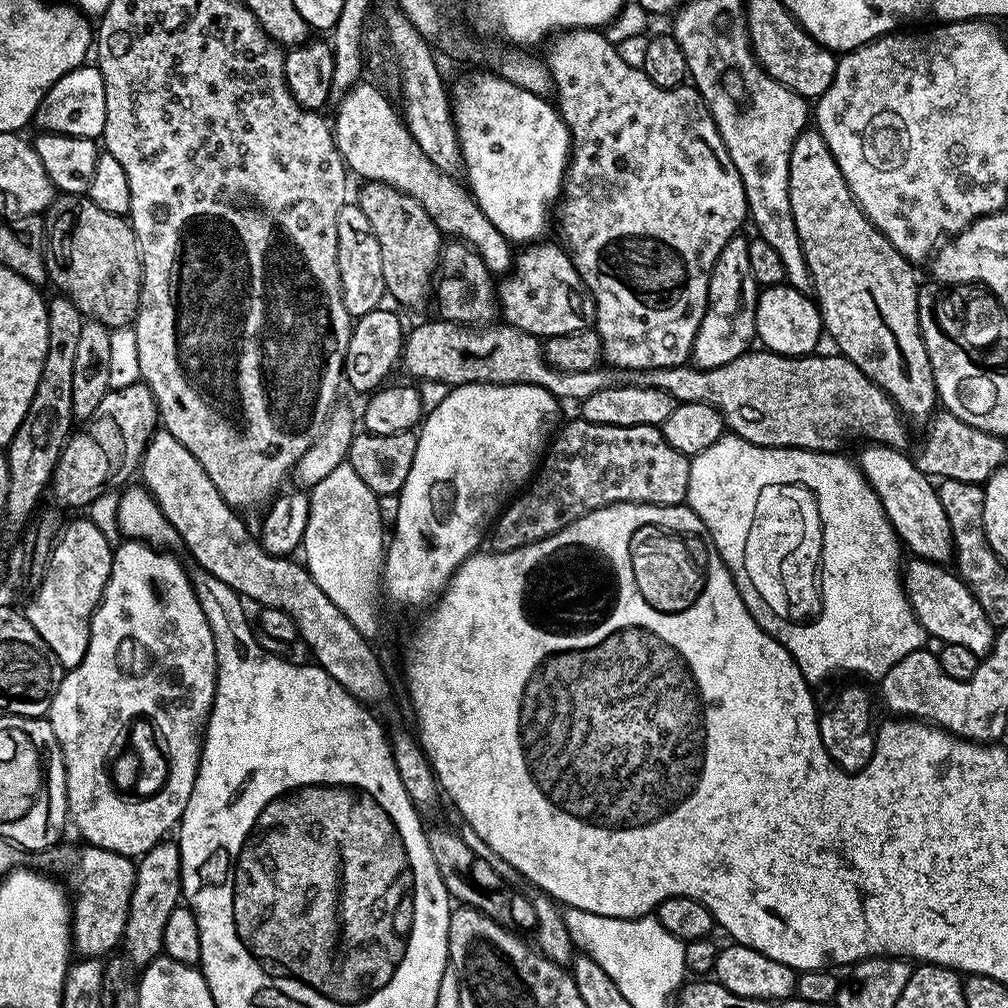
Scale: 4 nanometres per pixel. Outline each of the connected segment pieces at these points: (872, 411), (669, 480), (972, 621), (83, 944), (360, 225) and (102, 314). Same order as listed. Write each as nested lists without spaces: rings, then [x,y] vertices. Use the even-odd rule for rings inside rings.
[[[433,318],[425,324],[420,324],[416,329],[407,333],[404,350],[402,353],[402,368],[405,368],[411,379],[429,380],[432,384],[444,384],[443,386],[455,386],[458,384],[533,384],[534,386],[542,386],[548,393],[561,402],[567,400],[576,400],[575,402],[583,402],[586,398],[590,398],[590,394],[598,394],[598,390],[606,390],[614,386],[634,386],[635,388],[653,388],[654,390],[662,390],[666,394],[670,394],[672,399],[685,404],[686,402],[702,402],[716,408],[724,415],[724,423],[730,429],[731,435],[741,436],[746,442],[757,444],[758,446],[766,446],[767,448],[805,448],[811,452],[836,452],[839,444],[843,440],[868,440],[869,445],[883,444],[885,448],[907,449],[908,444],[908,428],[905,417],[902,415],[896,403],[886,395],[882,389],[874,383],[870,378],[866,378],[866,374],[862,374],[862,370],[858,370],[858,366],[854,366],[854,362],[850,362],[846,357],[833,354],[833,356],[820,356],[821,354],[813,354],[811,356],[783,356],[777,352],[769,352],[767,350],[749,350],[741,354],[738,358],[734,358],[734,362],[726,362],[726,366],[718,366],[717,368],[697,368],[688,364],[679,364],[676,368],[651,368],[650,370],[630,370],[629,368],[614,368],[608,366],[597,366],[590,370],[578,370],[577,372],[563,372],[557,368],[551,368],[548,365],[548,359],[544,356],[544,346],[541,337],[530,334],[526,330],[518,330],[513,324],[507,322],[493,322],[487,326],[454,326],[448,320]]]
[[[583,418],[575,419],[569,424],[567,421],[555,433],[530,487],[521,491],[501,511],[498,519],[491,525],[491,551],[510,552],[518,550],[522,546],[533,544],[542,538],[553,536],[555,532],[562,530],[570,522],[582,518],[588,512],[611,504],[674,506],[687,501],[692,461],[686,454],[674,450],[674,446],[670,446],[670,442],[666,442],[663,431],[657,425],[602,426],[594,422],[586,422]]]
[[[912,558],[909,561],[902,568],[904,594],[925,633],[931,639],[933,636],[940,640],[941,645],[966,646],[966,650],[974,650],[976,656],[987,656],[996,646],[998,629],[990,622],[990,618],[986,618],[986,610],[978,606],[974,594],[959,575],[947,567],[932,563],[931,560]]]
[[[67,842],[43,853],[42,860],[52,864],[57,877],[65,876],[70,889],[71,940],[75,951],[84,958],[104,958],[124,938],[124,927],[130,906],[130,894],[136,881],[133,857],[114,854],[91,846],[71,848]]]
[[[346,202],[338,210],[338,270],[340,289],[346,310],[353,318],[365,316],[370,310],[381,307],[386,289],[382,278],[382,250],[374,234],[374,226],[362,214],[359,203]]]
[[[57,195],[57,198],[43,217],[44,222],[44,261],[48,267],[48,280],[56,287],[57,293],[71,298],[74,306],[88,319],[104,324],[109,330],[124,328],[133,323],[136,309],[142,299],[140,283],[144,271],[140,265],[140,247],[131,223],[123,216],[115,216],[102,206],[94,203],[88,195]]]

